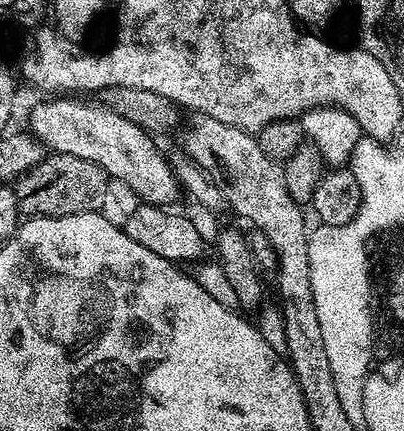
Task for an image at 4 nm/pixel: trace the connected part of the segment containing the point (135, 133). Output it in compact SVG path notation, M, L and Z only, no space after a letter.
M70 95L42 99L30 113L29 132L42 142L47 150L76 155L91 160L104 169L110 179L123 181L147 205L173 206L180 194L178 176L171 162L154 146L155 138L145 133L136 123L128 123L124 115L116 115L109 105L89 105L86 101L73 101Z

